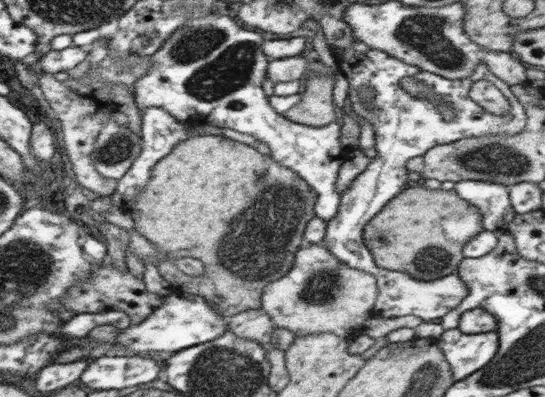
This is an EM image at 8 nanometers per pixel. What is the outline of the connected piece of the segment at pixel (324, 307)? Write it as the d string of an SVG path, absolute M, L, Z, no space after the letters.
M303 243L295 251L290 269L265 285L260 298L274 329L286 329L295 337L330 333L348 339L361 333L363 321L373 315L376 296L372 275L348 267L320 244Z

